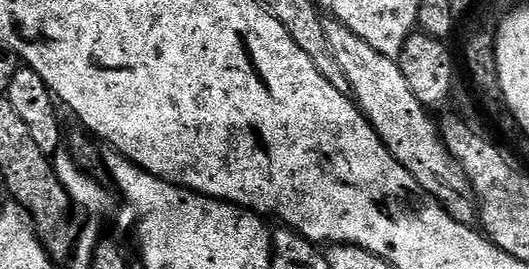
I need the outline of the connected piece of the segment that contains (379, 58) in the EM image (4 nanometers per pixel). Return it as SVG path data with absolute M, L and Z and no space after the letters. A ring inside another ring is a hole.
M335 19L325 20L326 43L330 43L330 52L342 67L346 79L350 79L351 94L356 103L380 136L380 142L388 148L390 155L410 175L414 175L417 183L431 197L443 204L444 210L460 225L475 226L478 221L478 206L472 196L472 187L468 184L462 167L448 153L444 139L440 135L437 122L432 122L429 110L424 108L418 99L414 99L414 91L406 84L400 70L399 60L382 55L382 51L374 51L366 39L354 35L350 27Z

